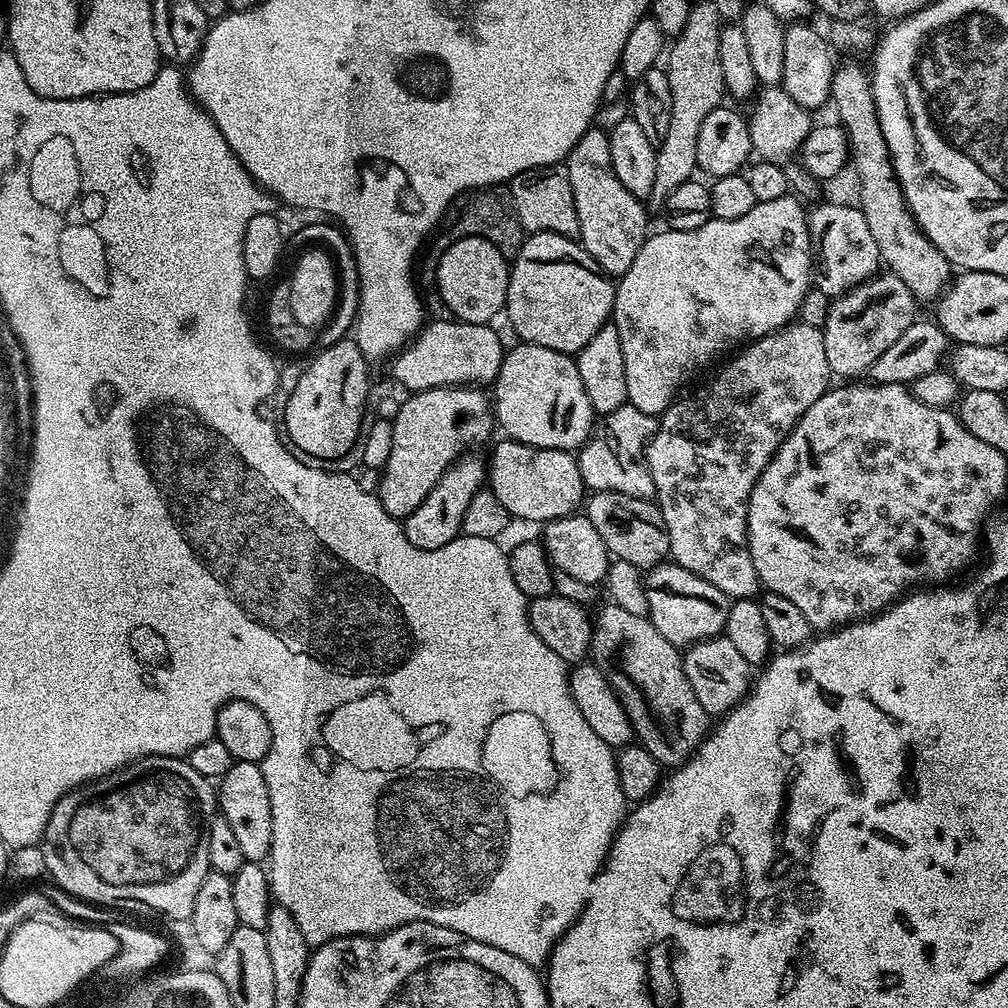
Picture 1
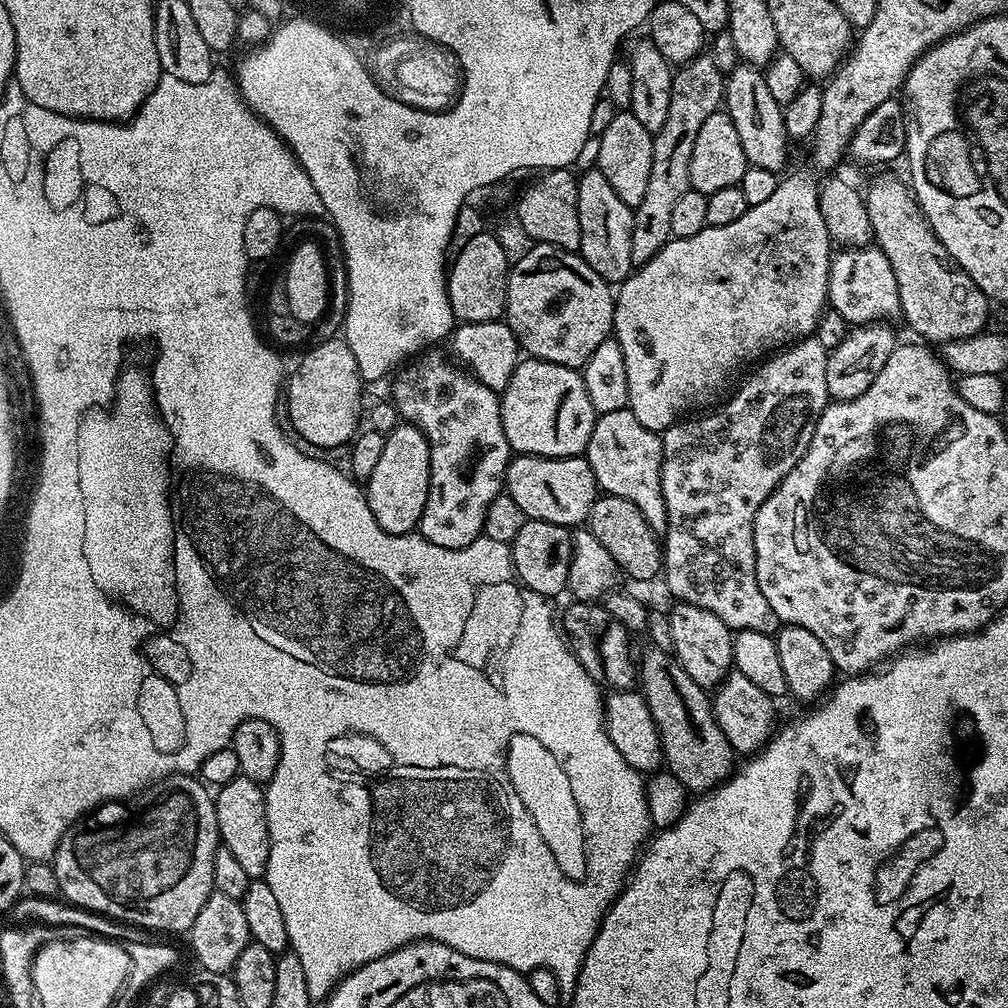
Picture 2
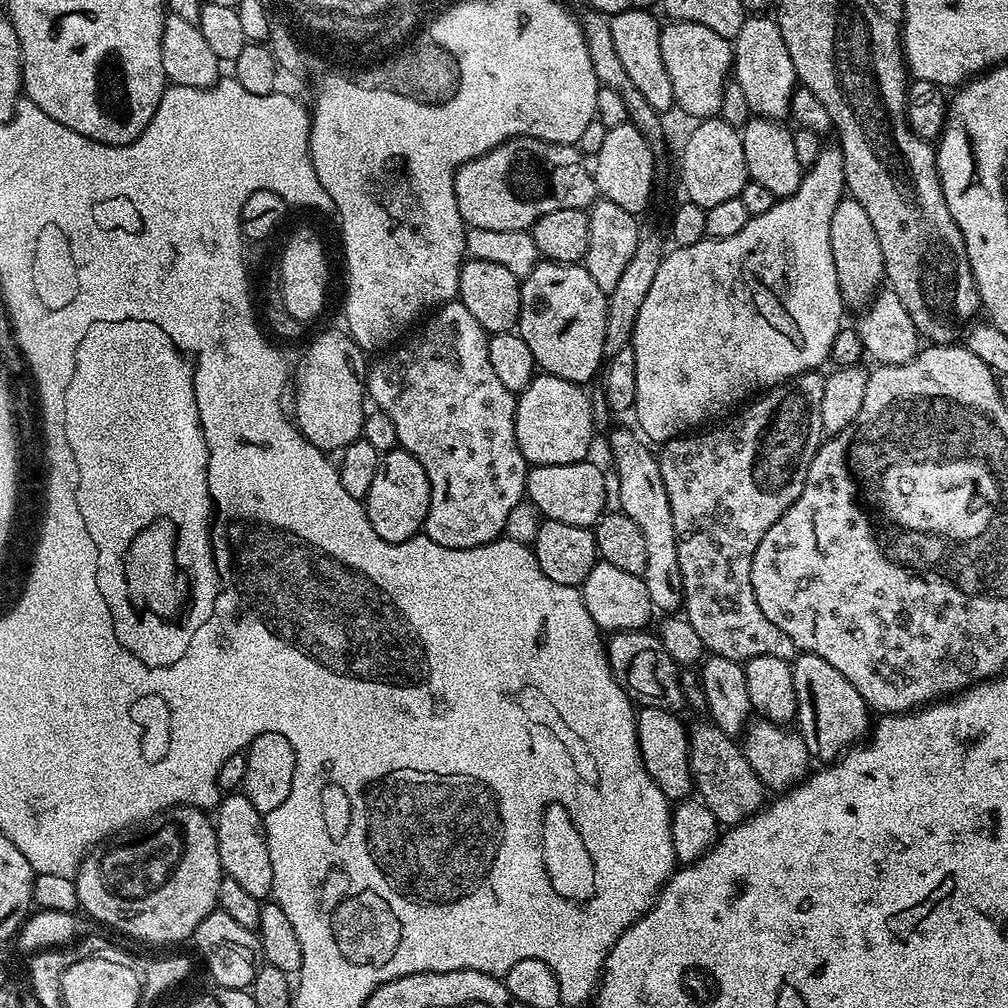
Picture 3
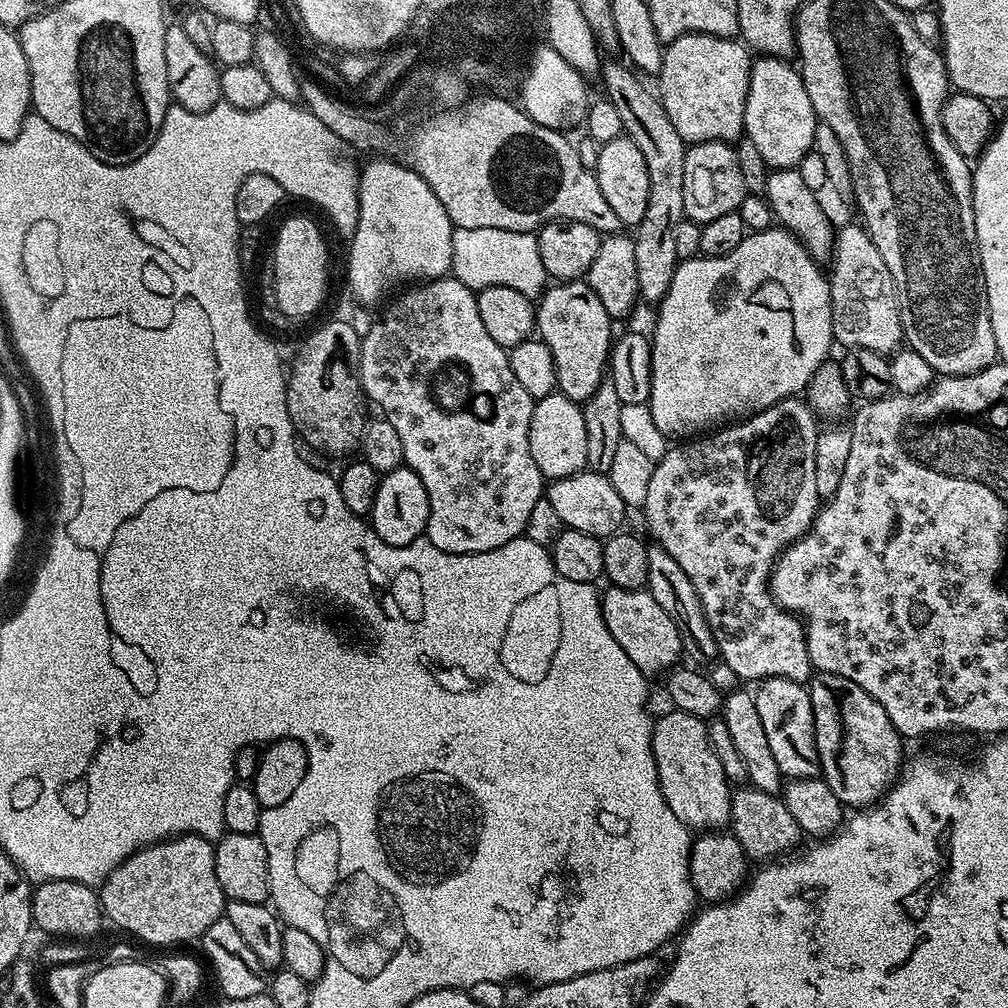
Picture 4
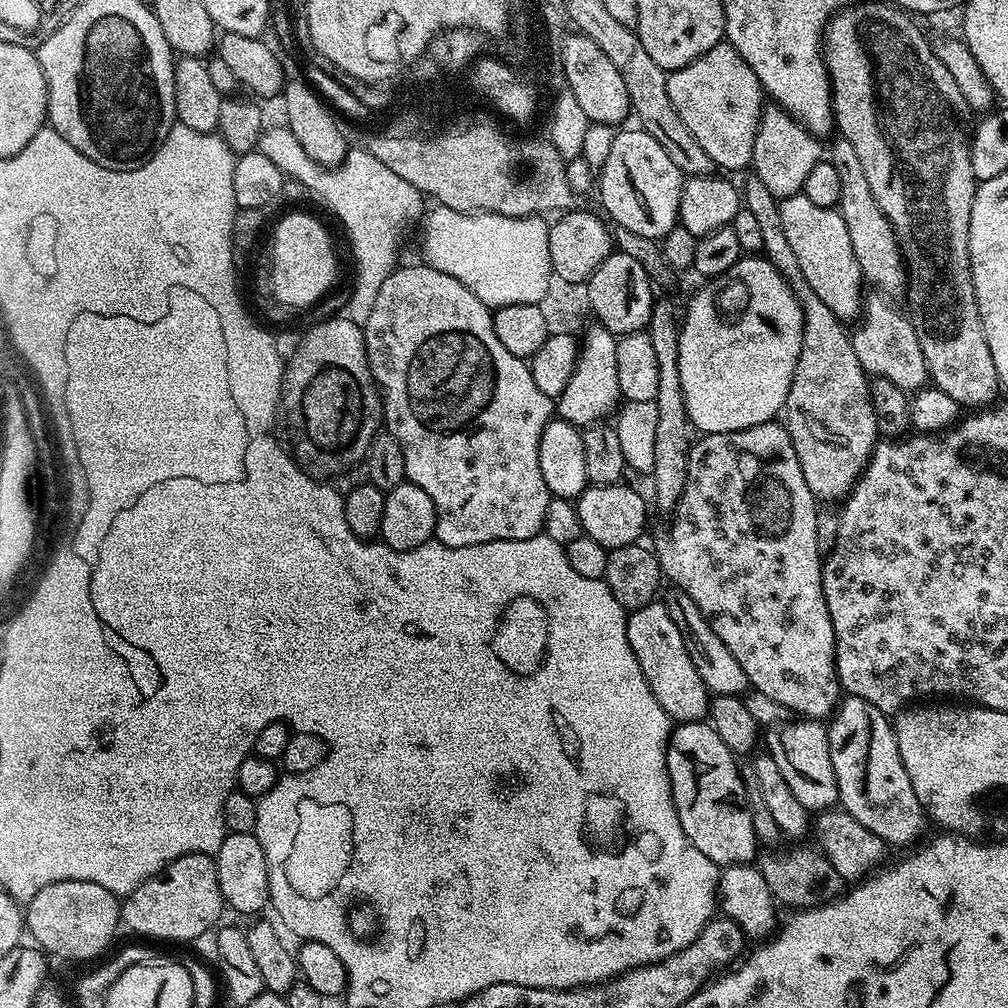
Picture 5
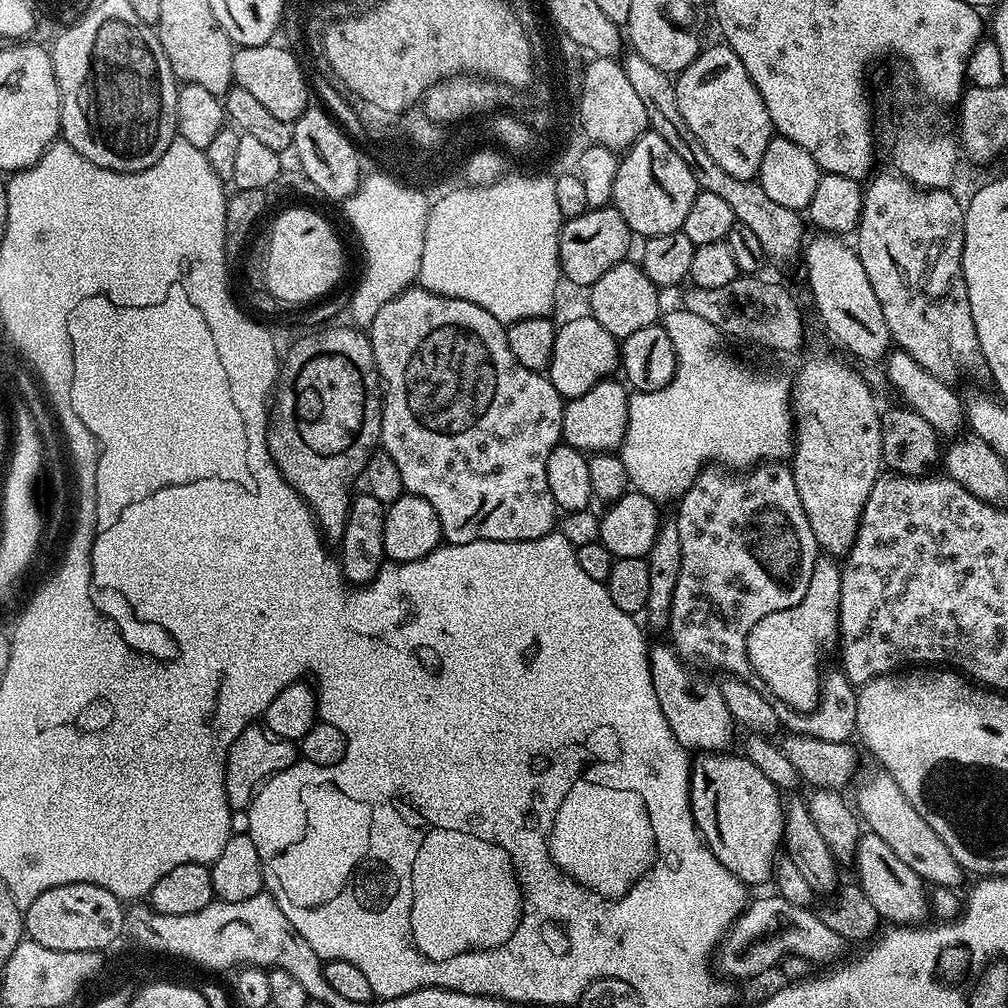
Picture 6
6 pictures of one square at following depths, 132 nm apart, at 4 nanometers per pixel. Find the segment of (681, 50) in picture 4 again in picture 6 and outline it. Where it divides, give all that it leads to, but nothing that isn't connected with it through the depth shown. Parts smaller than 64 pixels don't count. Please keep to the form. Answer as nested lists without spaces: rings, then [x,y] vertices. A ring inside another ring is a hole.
[[[717,42],[709,48],[707,45],[675,81],[678,110],[682,110],[686,126],[694,130],[694,138],[706,146],[706,154],[710,154],[726,174],[739,180],[756,180],[760,175],[762,154],[766,154],[774,129],[766,102],[762,102],[758,86],[754,86],[750,74],[746,74],[742,58],[726,43]]]

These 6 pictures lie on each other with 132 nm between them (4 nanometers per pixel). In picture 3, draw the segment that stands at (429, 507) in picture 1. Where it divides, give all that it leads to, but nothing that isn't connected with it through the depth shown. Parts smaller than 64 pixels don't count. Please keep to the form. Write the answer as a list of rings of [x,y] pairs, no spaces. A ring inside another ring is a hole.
[[[459,299],[441,304],[424,322],[425,324],[420,329],[417,327],[403,343],[396,346],[401,346],[401,348],[393,347],[381,355],[385,356],[369,370],[368,376],[366,375],[366,392],[371,403],[373,400],[376,403],[373,405],[379,411],[390,414],[390,422],[394,422],[394,430],[398,430],[399,447],[405,448],[410,454],[414,454],[414,458],[418,458],[418,462],[422,462],[422,470],[426,470],[426,478],[430,478],[430,510],[423,531],[435,544],[443,548],[477,548],[483,544],[488,544],[492,540],[501,539],[506,526],[506,518],[510,518],[510,510],[514,510],[514,506],[518,506],[518,502],[525,499],[526,496],[524,487],[528,481],[530,465],[525,460],[516,437],[516,401],[518,396],[517,393],[506,390],[506,386],[502,386],[502,381],[498,378],[494,366],[490,366],[489,333],[485,332],[482,325],[474,319],[474,314],[470,314],[470,310],[466,310],[466,306],[460,304]]]

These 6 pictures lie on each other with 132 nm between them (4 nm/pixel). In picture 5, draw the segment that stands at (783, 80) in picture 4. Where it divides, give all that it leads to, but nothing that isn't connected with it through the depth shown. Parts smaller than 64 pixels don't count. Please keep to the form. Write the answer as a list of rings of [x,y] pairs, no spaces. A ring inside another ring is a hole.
[[[768,106],[760,114],[751,167],[760,181],[770,189],[770,194],[777,198],[799,196],[804,191],[804,183],[810,170],[814,170],[814,166],[822,158],[820,144],[821,141],[806,131],[786,109]]]

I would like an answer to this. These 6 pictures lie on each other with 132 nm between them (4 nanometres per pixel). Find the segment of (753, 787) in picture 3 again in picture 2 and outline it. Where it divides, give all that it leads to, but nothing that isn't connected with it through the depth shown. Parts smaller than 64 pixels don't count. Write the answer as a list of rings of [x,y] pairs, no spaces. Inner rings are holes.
[[[648,646],[648,649],[641,654],[640,660],[638,656],[638,684],[639,680],[639,691],[648,704],[648,709],[660,735],[660,750],[667,771],[672,772],[674,778],[678,778],[678,782],[682,782],[682,786],[686,786],[689,793],[692,794],[711,792],[719,784],[724,783],[732,775],[738,756],[733,752],[730,742],[726,742],[726,734],[722,734],[716,716],[712,713],[709,693],[700,688],[698,682],[694,682],[694,678],[686,674],[686,670],[682,670],[675,655],[655,646]]]

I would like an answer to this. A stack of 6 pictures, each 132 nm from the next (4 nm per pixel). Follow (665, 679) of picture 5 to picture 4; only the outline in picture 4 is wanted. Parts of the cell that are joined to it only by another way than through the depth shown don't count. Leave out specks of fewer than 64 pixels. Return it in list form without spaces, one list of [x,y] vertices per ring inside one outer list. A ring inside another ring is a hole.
[[[608,586],[605,589],[600,598],[604,621],[610,634],[614,634],[614,642],[626,650],[626,658],[638,666],[645,678],[653,678],[659,672],[667,674],[677,667],[685,650],[678,626],[674,626],[674,618],[670,618],[670,614],[666,614],[666,610],[662,610],[662,606],[658,606],[658,602],[654,602],[652,595],[644,588],[626,590]]]

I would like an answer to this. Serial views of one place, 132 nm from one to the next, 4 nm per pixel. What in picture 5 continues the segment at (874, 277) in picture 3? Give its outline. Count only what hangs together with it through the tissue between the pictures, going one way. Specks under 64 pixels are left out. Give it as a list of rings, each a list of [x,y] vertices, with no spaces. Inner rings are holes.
[[[883,294],[870,296],[863,301],[862,319],[850,332],[854,354],[858,354],[858,362],[869,377],[890,378],[890,382],[903,392],[915,393],[930,380],[926,358],[922,358],[922,346],[918,346],[918,334],[911,319],[903,311],[900,313],[889,297]]]

